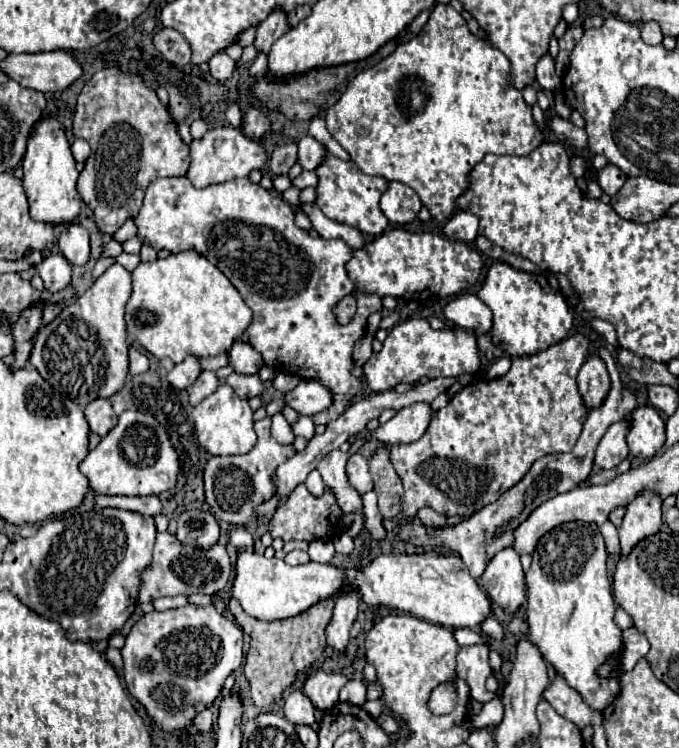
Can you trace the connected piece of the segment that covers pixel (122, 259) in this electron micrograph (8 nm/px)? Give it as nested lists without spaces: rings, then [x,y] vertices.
[[[122,252],[120,256],[116,256],[116,262],[132,272],[140,264],[140,256],[138,254],[126,254],[126,252]]]

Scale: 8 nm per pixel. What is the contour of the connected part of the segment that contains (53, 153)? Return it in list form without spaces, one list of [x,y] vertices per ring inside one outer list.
[[[46,118],[36,124],[28,138],[28,148],[22,160],[24,168],[24,190],[30,204],[30,216],[36,222],[48,222],[52,226],[74,222],[80,214],[80,194],[76,190],[78,170],[76,160],[70,152],[70,142],[56,118]]]

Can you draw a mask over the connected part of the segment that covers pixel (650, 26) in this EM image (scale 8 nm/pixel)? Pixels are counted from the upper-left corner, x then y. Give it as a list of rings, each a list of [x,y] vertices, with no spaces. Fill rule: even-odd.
[[[646,22],[642,26],[642,40],[646,44],[660,44],[660,26],[656,22]]]

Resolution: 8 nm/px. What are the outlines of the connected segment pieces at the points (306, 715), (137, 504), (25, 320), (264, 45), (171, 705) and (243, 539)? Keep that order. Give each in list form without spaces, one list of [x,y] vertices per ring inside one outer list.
[[[296,690],[286,698],[284,714],[286,714],[286,720],[292,722],[294,726],[314,724],[314,704],[310,702],[310,698],[304,692]]]
[[[94,496],[94,506],[112,506],[130,512],[138,512],[142,516],[156,516],[162,512],[162,504],[158,496],[148,498],[124,498],[124,496]]]
[[[34,304],[34,306],[30,306],[30,308],[26,308],[24,312],[22,312],[22,316],[18,318],[18,322],[14,324],[14,328],[12,328],[12,332],[14,332],[14,352],[16,352],[16,360],[14,360],[14,364],[12,364],[12,368],[14,370],[18,370],[18,368],[24,368],[24,364],[26,364],[26,360],[28,360],[28,356],[30,356],[30,350],[32,350],[32,338],[34,338],[34,334],[38,332],[38,328],[40,328],[40,310],[38,310],[38,306]]]
[[[274,10],[264,22],[258,24],[258,32],[256,32],[256,40],[254,40],[254,46],[258,52],[264,52],[268,54],[270,52],[270,46],[288,32],[288,20],[286,20],[286,14],[282,10]]]
[[[186,604],[182,608],[172,608],[166,612],[144,614],[128,632],[126,644],[122,648],[124,658],[124,680],[132,698],[136,698],[148,712],[150,720],[166,730],[176,732],[188,728],[198,712],[208,708],[224,686],[224,680],[242,664],[242,630],[216,612],[214,606],[200,608]]]
[[[238,528],[230,532],[230,544],[236,548],[245,548],[254,545],[252,534],[246,528]]]

